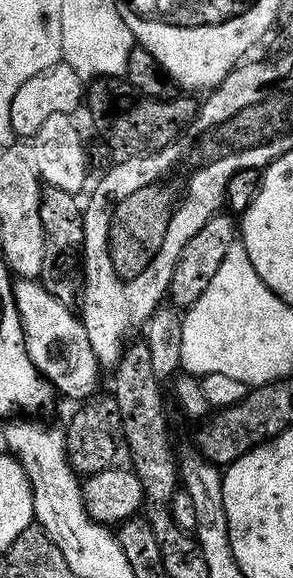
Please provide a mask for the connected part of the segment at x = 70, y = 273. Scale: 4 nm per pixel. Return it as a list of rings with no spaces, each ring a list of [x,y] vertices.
[[[44,186],[40,192],[42,216],[42,272],[38,279],[58,300],[72,304],[82,289],[82,255],[84,252],[84,212],[77,195],[62,192],[60,188]]]

